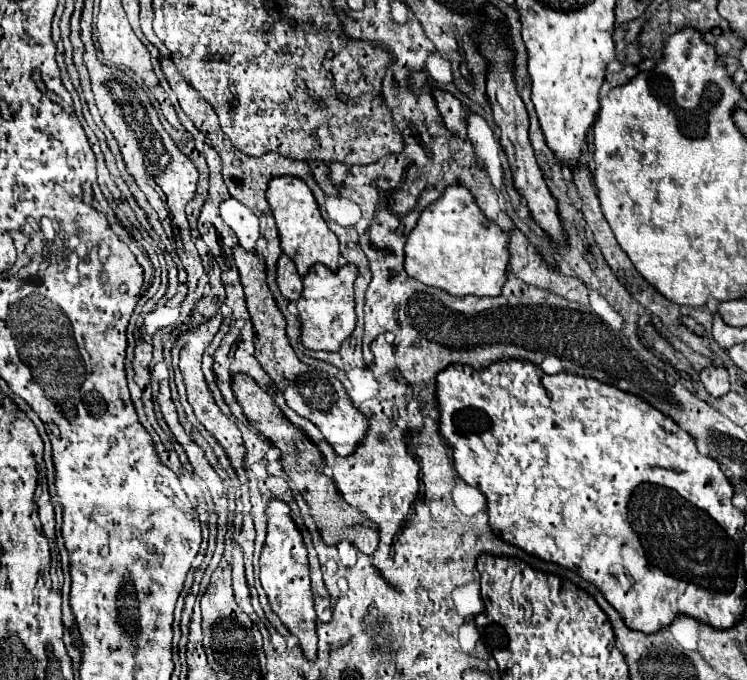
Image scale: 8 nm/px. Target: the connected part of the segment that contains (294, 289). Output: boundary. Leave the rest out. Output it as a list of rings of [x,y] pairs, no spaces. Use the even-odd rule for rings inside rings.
[[[282,254],[278,260],[278,288],[288,300],[298,300],[302,296],[302,276],[286,254]]]

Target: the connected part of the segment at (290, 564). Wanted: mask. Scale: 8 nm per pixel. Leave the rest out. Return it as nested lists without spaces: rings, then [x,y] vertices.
[[[272,500],[268,504],[268,536],[260,554],[260,582],[270,600],[272,610],[280,616],[284,626],[298,636],[302,652],[308,660],[316,660],[318,636],[316,636],[316,610],[314,596],[310,590],[310,568],[308,552],[302,542],[302,534],[290,518],[290,506],[282,500]]]

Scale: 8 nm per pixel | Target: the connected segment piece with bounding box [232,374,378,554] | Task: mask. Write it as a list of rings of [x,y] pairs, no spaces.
[[[236,374],[232,380],[232,390],[234,390],[236,400],[242,406],[248,422],[260,434],[266,434],[276,448],[282,450],[282,458],[280,458],[282,468],[288,474],[288,478],[294,482],[298,492],[304,496],[306,504],[310,506],[310,512],[316,520],[322,540],[326,544],[336,544],[336,542],[348,540],[362,554],[372,554],[378,548],[378,526],[372,520],[368,520],[368,516],[364,512],[346,504],[344,498],[338,494],[338,488],[332,482],[332,478],[328,478],[324,474],[324,458],[322,458],[322,452],[318,450],[318,446],[282,414],[282,410],[276,406],[272,396],[268,392],[264,392],[256,382],[252,382],[252,378],[248,378],[244,374]]]

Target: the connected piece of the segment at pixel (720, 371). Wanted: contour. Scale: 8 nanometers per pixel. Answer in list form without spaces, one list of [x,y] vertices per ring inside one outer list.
[[[708,366],[700,372],[700,380],[704,384],[704,388],[708,390],[708,394],[712,394],[714,398],[724,396],[730,390],[730,382],[728,382],[728,370],[722,366]]]

